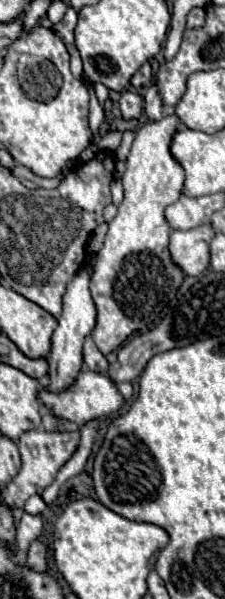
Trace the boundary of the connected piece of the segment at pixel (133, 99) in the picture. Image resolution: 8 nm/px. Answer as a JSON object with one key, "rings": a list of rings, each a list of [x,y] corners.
{"rings":[[[134,91],[120,93],[120,111],[124,119],[138,119],[142,115],[142,97]]]}

